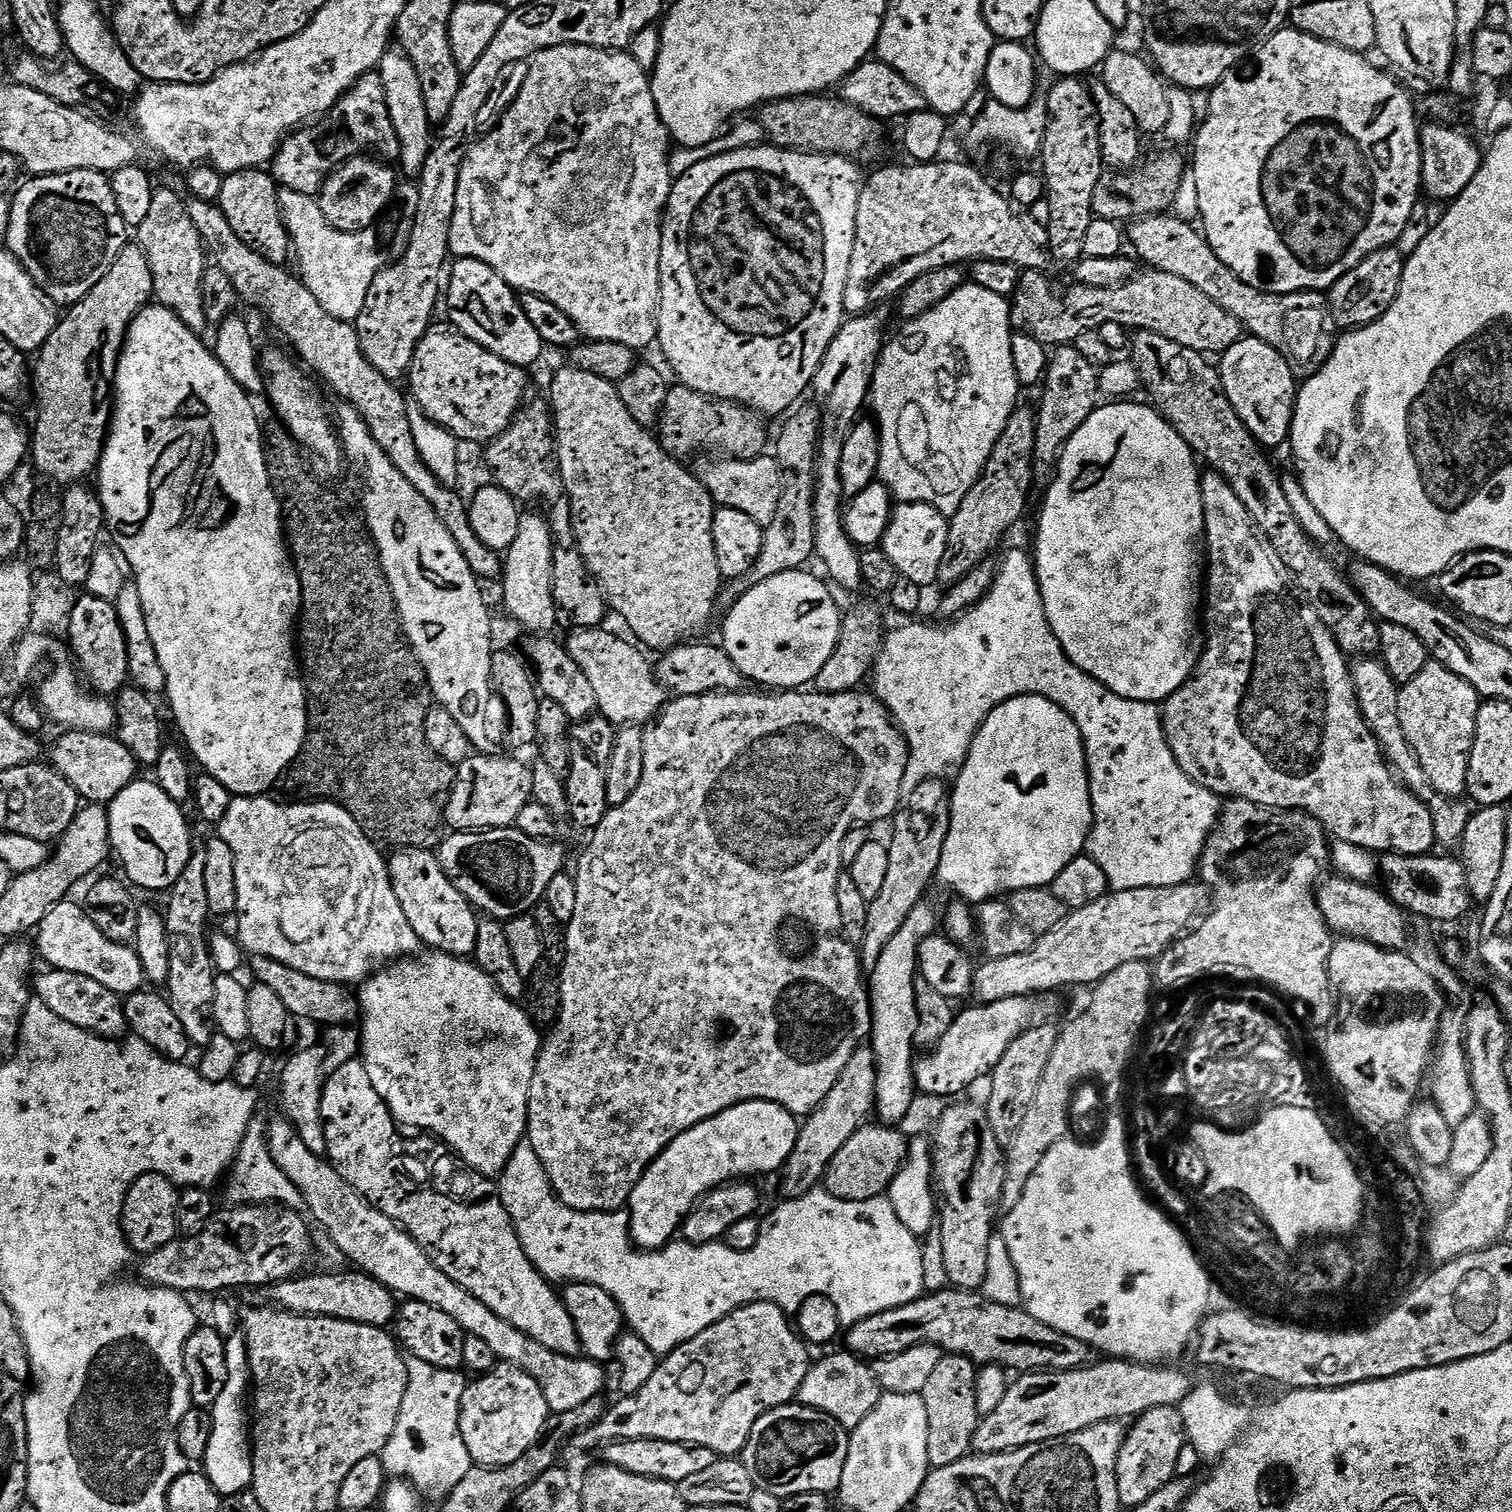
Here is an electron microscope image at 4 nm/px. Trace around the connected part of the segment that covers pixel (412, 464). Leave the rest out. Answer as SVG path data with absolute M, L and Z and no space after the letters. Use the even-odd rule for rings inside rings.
M188 196L184 200L184 205L186 206L186 214L190 214L190 222L194 222L194 230L198 230L198 234L204 239L204 247L211 263L220 268L222 274L226 274L226 278L230 278L230 282L234 282L237 297L241 301L249 300L250 303L257 304L268 315L269 322L288 339L289 346L287 345L287 347L313 373L316 371L341 396L339 399L343 403L358 410L358 414L366 422L370 434L374 434L374 442L378 442L378 446L382 446L382 450L386 452L386 458L390 458L390 462L394 462L394 466L398 466L402 478L406 478L410 482L410 486L414 486L414 490L418 490L418 494L422 494L422 498L426 498L426 502L430 502L430 506L434 506L434 514L438 514L438 518L442 518L442 526L446 526L446 530L450 530L450 538L454 538L454 542L458 542L458 550L462 550L462 558L466 558L466 562L470 562L472 573L484 582L487 580L499 581L504 570L501 553L486 546L486 542L482 542L482 538L478 538L478 534L474 534L474 526L470 526L466 500L463 500L455 492L457 489L443 484L432 473L430 466L426 466L426 462L422 462L422 454L418 454L418 446L414 446L414 430L410 430L410 414L405 393L403 396L396 389L399 388L397 381L387 380L385 376L378 374L378 370L374 366L370 366L366 354L362 354L362 342L356 332L355 323L339 320L334 318L334 314L328 313L322 306L322 302L318 302L318 298L314 298L314 294L310 294L310 290L306 290L299 275L293 274L291 271L288 273L287 267L262 258L262 254L254 254L254 250L250 250L250 246L246 246L246 242L242 242L238 238L238 234L234 234L230 222L226 222L226 214L222 214L219 203L202 202L198 198Z

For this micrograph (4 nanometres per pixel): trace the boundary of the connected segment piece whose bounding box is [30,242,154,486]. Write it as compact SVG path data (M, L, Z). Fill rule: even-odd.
M129 242L125 244L124 249L118 254L118 258L114 258L114 266L110 266L110 270L106 270L106 278L102 278L102 282L98 282L98 286L94 286L94 290L90 290L90 294L86 294L86 298L82 298L77 304L71 305L65 311L68 312L65 316L63 313L57 319L56 329L53 330L50 338L46 338L46 342L40 347L39 353L34 360L34 400L35 403L40 403L40 413L36 416L36 429L31 429L30 432L30 460L31 463L36 463L37 470L48 479L45 481L51 482L56 486L59 486L58 484L64 484L63 486L76 486L81 482L87 481L84 479L91 472L93 475L99 469L100 459L104 453L104 441L108 438L108 429L112 422L116 367L120 361L120 351L124 349L124 339L128 333L128 328L132 325L133 318L143 308L149 307L150 301L153 299L153 290L154 274L150 274L150 262L146 262L146 254L140 249L139 243Z

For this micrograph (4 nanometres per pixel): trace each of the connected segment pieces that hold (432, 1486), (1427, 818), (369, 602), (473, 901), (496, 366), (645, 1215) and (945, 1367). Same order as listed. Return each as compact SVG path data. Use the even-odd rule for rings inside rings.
M405 1355L406 1395L402 1397L402 1410L398 1410L398 1426L394 1426L394 1434L390 1434L390 1442L380 1451L380 1461L389 1477L402 1480L412 1485L412 1489L428 1500L443 1502L458 1482L466 1477L473 1468L470 1450L466 1450L466 1442L462 1442L460 1429L460 1407L462 1394L466 1394L470 1380L463 1371L442 1370L438 1366L430 1366L430 1362L422 1362L422 1358Z
M1205 471L1200 478L1202 486L1202 506L1204 507L1204 543L1206 545L1206 595L1202 601L1202 648L1200 661L1192 671L1192 677L1168 699L1163 701L1162 715L1166 742L1178 762L1178 766L1194 782L1209 788L1221 798L1235 798L1254 802L1263 808L1278 808L1282 812L1305 812L1320 823L1332 840L1350 842L1350 846L1365 848L1373 854L1393 852L1399 856L1426 856L1437 847L1434 834L1434 818L1428 805L1404 787L1394 775L1389 763L1384 759L1384 751L1364 721L1360 703L1356 701L1356 691L1352 685L1349 661L1343 650L1335 642L1330 630L1314 612L1303 593L1286 570L1286 562L1278 558L1278 550L1270 546L1270 538L1262 534L1258 522L1246 510L1242 498L1218 472Z
M279 422L263 429L264 457L266 470L270 478L270 486L280 503L280 518L284 526L284 539L292 557L292 565L300 579L300 615L298 617L298 663L304 678L304 691L308 693L308 733L302 742L296 760L286 773L286 781L292 787L293 797L303 798L308 802L327 802L342 806L358 822L358 826L370 838L373 844L381 850L403 850L406 848L431 849L432 839L439 834L444 824L444 807L448 801L448 792L456 780L456 770L448 764L434 750L430 750L430 742L426 742L426 714L434 706L432 687L424 668L416 659L408 637L404 635L404 628L400 624L400 611L394 602L394 594L390 590L390 582L380 565L380 557L376 555L376 545L372 543L367 531L359 523L355 524L344 513L340 500L324 484L319 484L308 473L304 465L305 457L288 429Z
M514 826L491 828L488 832L452 832L449 837L449 840L438 848L440 865L446 878L450 878L458 894L465 896L477 913L494 920L507 922L515 916L531 913L532 907L543 901L546 886L550 886L550 882L554 882L554 878L565 871L562 845L547 840L535 840L522 834L522 830Z
M433 323L416 348L410 373L411 399L416 400L426 415L438 426L451 432L457 441L469 440L472 444L487 446L510 428L516 415L520 413L525 403L524 395L528 392L528 376L524 373L527 371L521 365L506 362L498 358L498 354L478 346L478 342L474 342L469 336L462 335L457 328L452 327L451 323L443 323Z
M747 1100L678 1134L678 1138L674 1138L674 1142L670 1142L670 1146L662 1150L660 1157L645 1170L638 1186L634 1186L630 1194L626 1211L630 1217L633 1245L641 1250L662 1249L673 1243L675 1236L672 1235L681 1231L685 1218L708 1193L723 1184L744 1182L756 1178L752 1176L764 1176L767 1172L779 1173L794 1150L794 1142L798 1142L799 1133L797 1117L782 1106L769 1100Z
M941 1355L938 1367L930 1373L920 1396L926 1406L926 1458L932 1468L954 1466L972 1452L972 1439L982 1419L980 1400L976 1397L977 1365L965 1356Z

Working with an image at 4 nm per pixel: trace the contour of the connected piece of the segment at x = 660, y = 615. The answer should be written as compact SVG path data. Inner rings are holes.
M563 367L552 380L550 411L556 431L554 459L565 493L572 502L576 544L592 577L604 591L609 609L628 623L631 635L645 649L675 648L702 631L712 611L718 608L722 577L714 554L712 519L716 508L712 495L697 473L695 476L687 472L680 465L683 463L669 454L649 429L630 418L617 385L586 374L586 370Z

